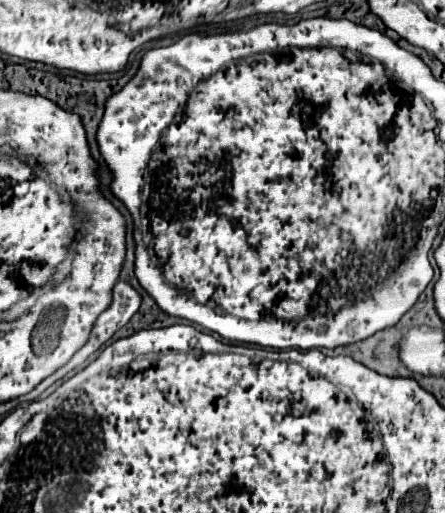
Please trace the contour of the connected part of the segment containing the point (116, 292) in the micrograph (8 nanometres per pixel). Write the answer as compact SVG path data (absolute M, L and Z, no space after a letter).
M119 282L115 288L113 288L113 304L97 318L97 324L93 326L93 332L91 332L91 338L89 338L89 344L85 348L81 348L73 358L71 362L61 368L57 374L49 376L47 380L41 382L41 386L37 386L31 394L27 396L21 396L23 402L31 402L35 400L39 394L43 394L53 382L57 382L59 378L63 378L67 372L75 370L77 366L81 366L93 352L97 352L119 328L123 328L131 316L139 310L141 306L141 294L127 282Z

